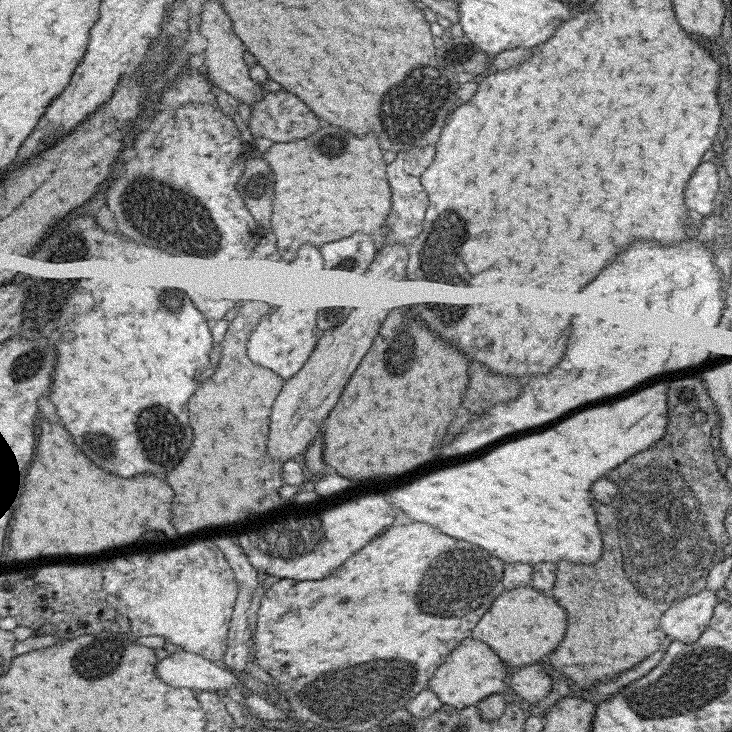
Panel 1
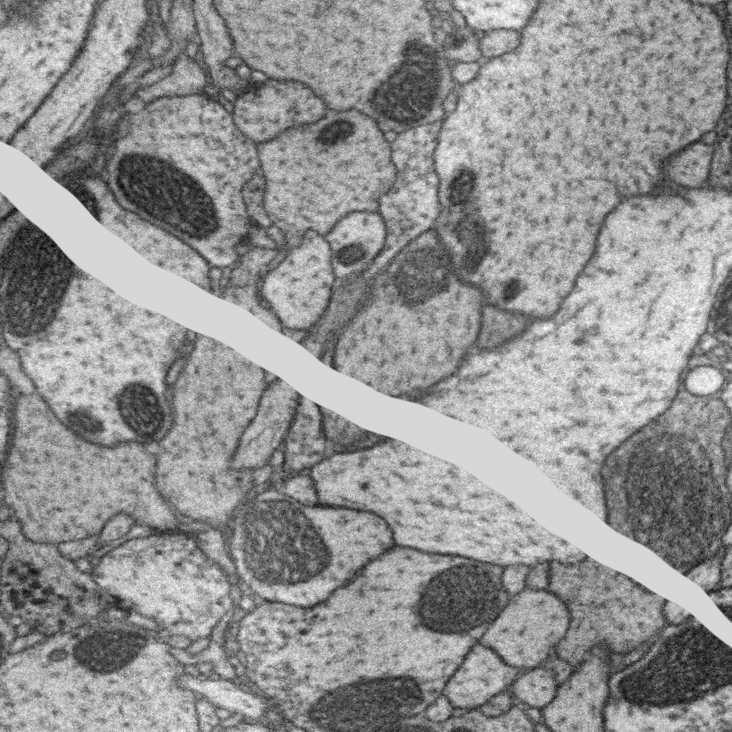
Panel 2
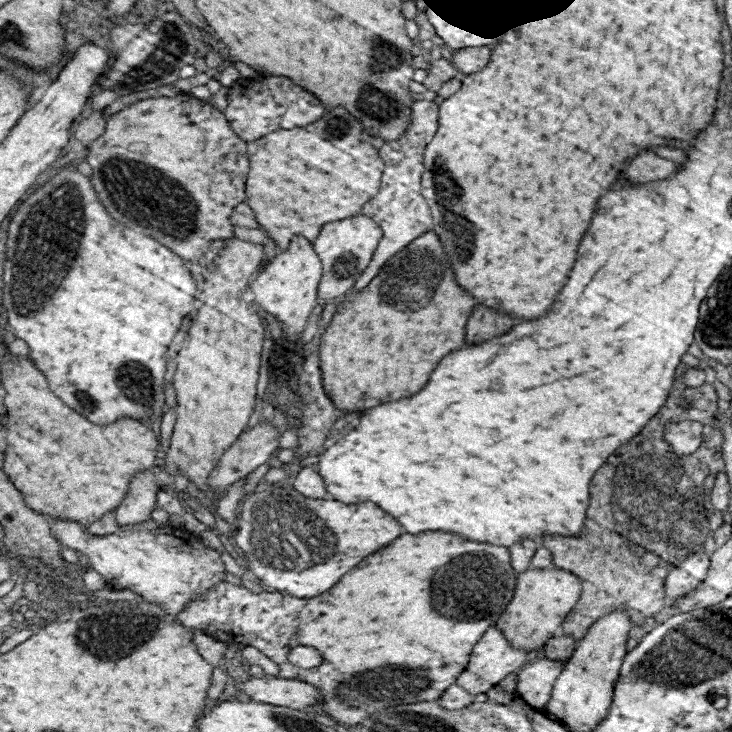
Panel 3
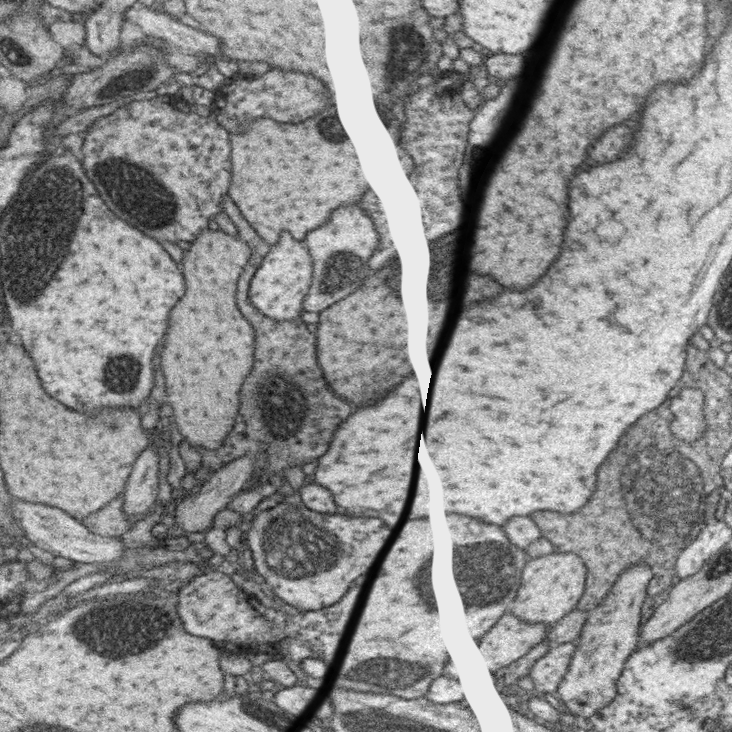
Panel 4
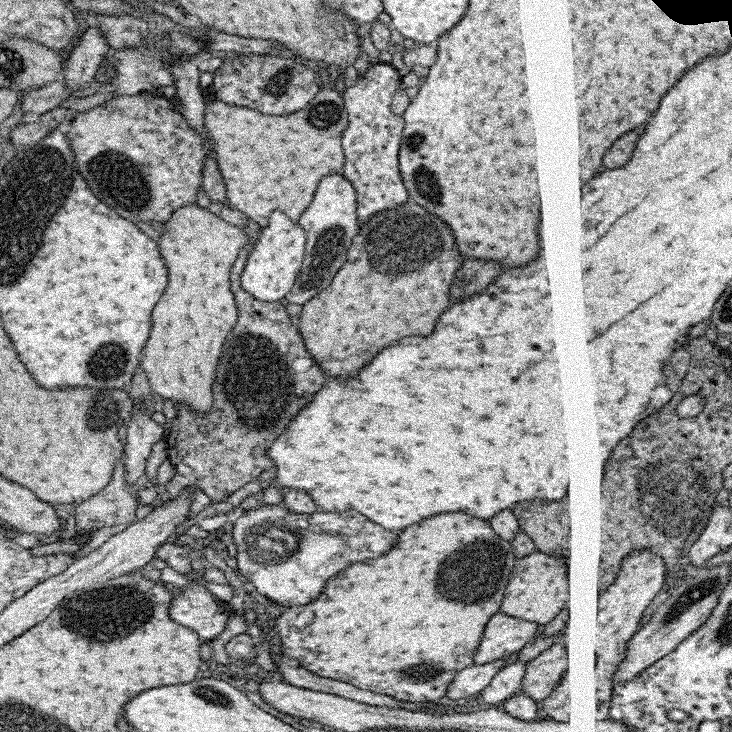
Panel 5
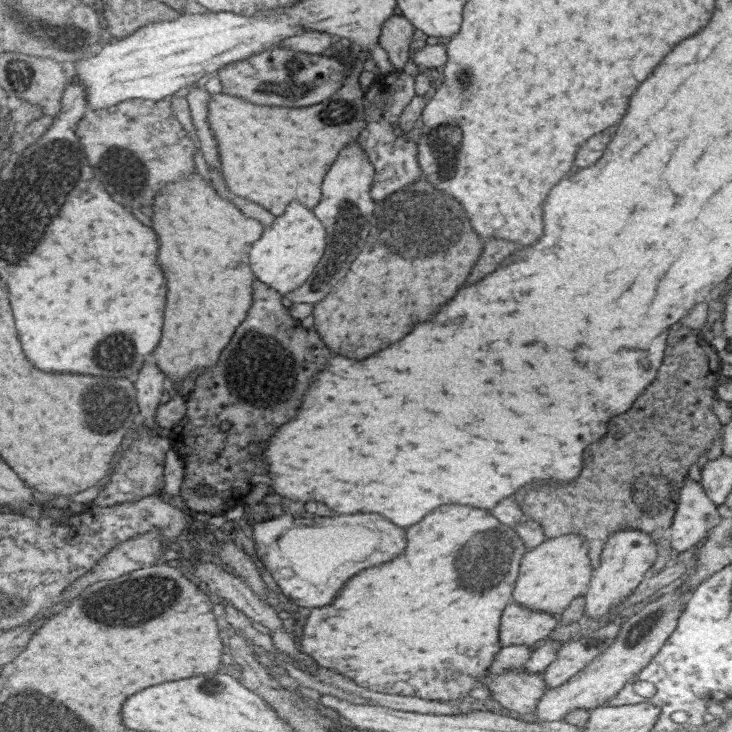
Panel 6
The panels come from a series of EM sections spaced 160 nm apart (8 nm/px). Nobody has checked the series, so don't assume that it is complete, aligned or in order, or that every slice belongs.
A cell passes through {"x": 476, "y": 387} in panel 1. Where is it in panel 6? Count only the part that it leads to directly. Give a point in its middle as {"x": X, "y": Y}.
{"x": 494, "y": 251}

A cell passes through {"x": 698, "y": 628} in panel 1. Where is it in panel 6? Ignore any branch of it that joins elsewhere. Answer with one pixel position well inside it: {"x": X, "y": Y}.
{"x": 695, "y": 515}

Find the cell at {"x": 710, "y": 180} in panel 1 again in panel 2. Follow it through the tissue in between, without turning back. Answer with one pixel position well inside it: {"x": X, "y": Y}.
{"x": 690, "y": 168}

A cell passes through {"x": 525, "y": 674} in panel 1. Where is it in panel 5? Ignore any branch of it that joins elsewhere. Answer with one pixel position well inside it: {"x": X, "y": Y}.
{"x": 542, "y": 674}

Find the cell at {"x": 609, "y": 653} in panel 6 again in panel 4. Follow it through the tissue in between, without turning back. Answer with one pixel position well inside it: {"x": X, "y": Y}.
{"x": 691, "y": 595}

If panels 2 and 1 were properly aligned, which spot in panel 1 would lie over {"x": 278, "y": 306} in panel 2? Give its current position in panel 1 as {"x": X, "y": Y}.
{"x": 268, "y": 353}

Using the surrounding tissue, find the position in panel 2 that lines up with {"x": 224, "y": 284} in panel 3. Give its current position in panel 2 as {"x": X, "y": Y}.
{"x": 234, "y": 268}

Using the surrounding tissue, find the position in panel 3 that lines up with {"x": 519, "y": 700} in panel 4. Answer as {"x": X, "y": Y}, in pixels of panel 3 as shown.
{"x": 513, "y": 707}

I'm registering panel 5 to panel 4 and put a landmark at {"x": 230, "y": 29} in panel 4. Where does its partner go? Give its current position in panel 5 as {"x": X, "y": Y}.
{"x": 226, "y": 24}

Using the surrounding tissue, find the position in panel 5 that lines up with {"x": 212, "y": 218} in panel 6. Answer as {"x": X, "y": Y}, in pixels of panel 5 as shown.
{"x": 198, "y": 218}

